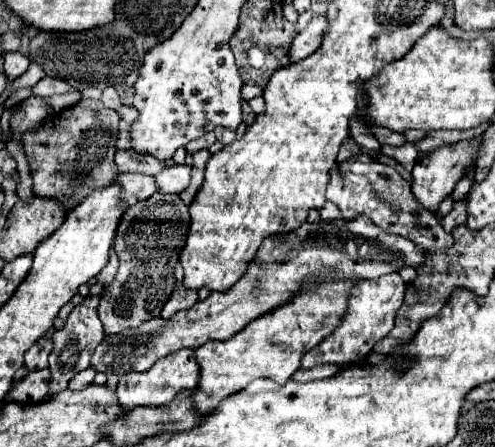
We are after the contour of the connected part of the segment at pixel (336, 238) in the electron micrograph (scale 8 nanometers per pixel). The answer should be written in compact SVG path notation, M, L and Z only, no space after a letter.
M361 215L355 217L353 221L319 221L319 235L315 237L315 223L305 221L299 229L289 231L289 233L275 233L265 237L265 241L261 243L257 257L253 261L249 261L249 267L245 271L245 275L227 291L211 291L209 297L205 301L197 301L191 309L179 311L169 319L163 317L153 317L145 323L141 323L135 329L125 329L125 333L117 333L113 337L105 337L101 341L101 345L97 345L97 349L93 351L91 357L91 365L97 371L103 373L117 373L123 375L127 371L147 371L157 359L167 357L169 353L175 353L183 347L191 347L197 349L201 345L205 345L211 339L229 339L233 337L237 331L241 331L247 323L251 323L253 319L261 317L263 313L269 313L271 309L283 305L285 301L289 301L291 293L299 289L301 281L309 275L319 277L319 275L329 275L331 271L341 273L341 277L361 277L361 279L369 279L369 277L379 277L391 271L397 271L399 267L411 265L417 267L423 263L423 249L413 245L413 241L405 239L405 237L397 237L397 235L389 235L385 231L381 231L377 225L373 225L373 221L369 221L369 217Z

